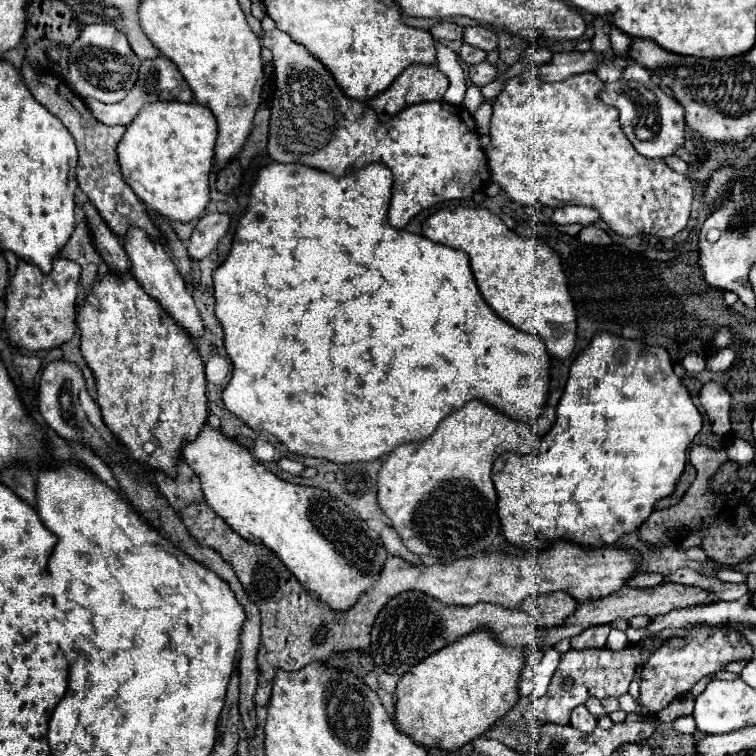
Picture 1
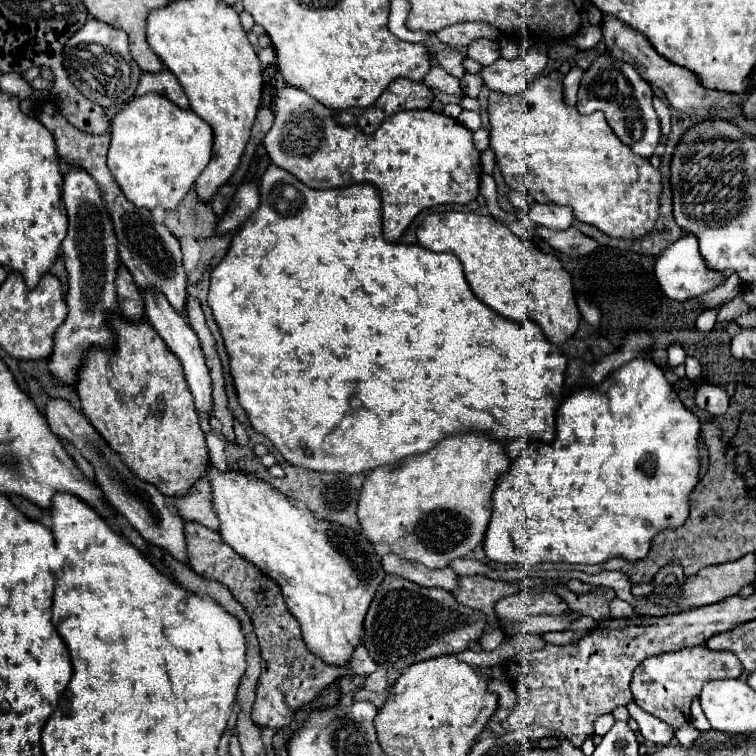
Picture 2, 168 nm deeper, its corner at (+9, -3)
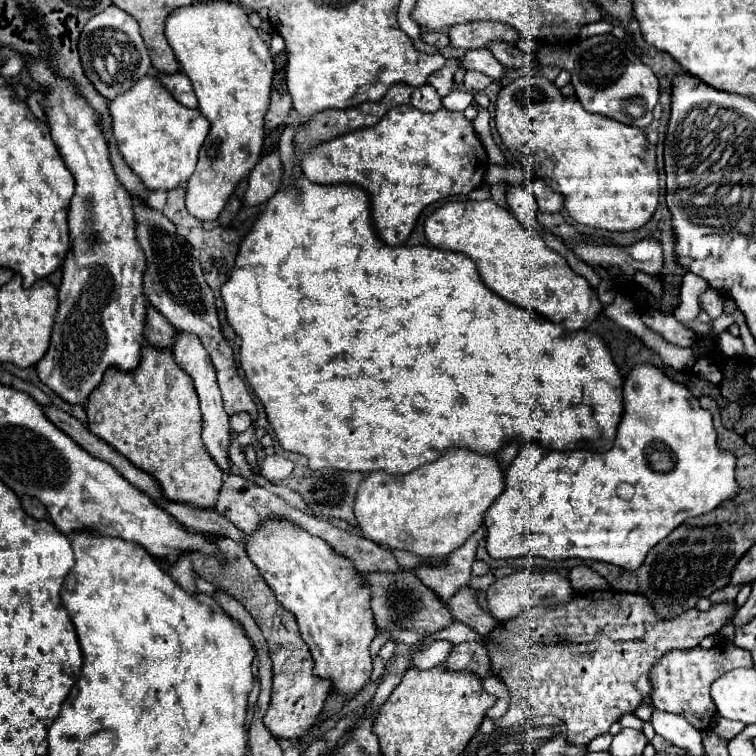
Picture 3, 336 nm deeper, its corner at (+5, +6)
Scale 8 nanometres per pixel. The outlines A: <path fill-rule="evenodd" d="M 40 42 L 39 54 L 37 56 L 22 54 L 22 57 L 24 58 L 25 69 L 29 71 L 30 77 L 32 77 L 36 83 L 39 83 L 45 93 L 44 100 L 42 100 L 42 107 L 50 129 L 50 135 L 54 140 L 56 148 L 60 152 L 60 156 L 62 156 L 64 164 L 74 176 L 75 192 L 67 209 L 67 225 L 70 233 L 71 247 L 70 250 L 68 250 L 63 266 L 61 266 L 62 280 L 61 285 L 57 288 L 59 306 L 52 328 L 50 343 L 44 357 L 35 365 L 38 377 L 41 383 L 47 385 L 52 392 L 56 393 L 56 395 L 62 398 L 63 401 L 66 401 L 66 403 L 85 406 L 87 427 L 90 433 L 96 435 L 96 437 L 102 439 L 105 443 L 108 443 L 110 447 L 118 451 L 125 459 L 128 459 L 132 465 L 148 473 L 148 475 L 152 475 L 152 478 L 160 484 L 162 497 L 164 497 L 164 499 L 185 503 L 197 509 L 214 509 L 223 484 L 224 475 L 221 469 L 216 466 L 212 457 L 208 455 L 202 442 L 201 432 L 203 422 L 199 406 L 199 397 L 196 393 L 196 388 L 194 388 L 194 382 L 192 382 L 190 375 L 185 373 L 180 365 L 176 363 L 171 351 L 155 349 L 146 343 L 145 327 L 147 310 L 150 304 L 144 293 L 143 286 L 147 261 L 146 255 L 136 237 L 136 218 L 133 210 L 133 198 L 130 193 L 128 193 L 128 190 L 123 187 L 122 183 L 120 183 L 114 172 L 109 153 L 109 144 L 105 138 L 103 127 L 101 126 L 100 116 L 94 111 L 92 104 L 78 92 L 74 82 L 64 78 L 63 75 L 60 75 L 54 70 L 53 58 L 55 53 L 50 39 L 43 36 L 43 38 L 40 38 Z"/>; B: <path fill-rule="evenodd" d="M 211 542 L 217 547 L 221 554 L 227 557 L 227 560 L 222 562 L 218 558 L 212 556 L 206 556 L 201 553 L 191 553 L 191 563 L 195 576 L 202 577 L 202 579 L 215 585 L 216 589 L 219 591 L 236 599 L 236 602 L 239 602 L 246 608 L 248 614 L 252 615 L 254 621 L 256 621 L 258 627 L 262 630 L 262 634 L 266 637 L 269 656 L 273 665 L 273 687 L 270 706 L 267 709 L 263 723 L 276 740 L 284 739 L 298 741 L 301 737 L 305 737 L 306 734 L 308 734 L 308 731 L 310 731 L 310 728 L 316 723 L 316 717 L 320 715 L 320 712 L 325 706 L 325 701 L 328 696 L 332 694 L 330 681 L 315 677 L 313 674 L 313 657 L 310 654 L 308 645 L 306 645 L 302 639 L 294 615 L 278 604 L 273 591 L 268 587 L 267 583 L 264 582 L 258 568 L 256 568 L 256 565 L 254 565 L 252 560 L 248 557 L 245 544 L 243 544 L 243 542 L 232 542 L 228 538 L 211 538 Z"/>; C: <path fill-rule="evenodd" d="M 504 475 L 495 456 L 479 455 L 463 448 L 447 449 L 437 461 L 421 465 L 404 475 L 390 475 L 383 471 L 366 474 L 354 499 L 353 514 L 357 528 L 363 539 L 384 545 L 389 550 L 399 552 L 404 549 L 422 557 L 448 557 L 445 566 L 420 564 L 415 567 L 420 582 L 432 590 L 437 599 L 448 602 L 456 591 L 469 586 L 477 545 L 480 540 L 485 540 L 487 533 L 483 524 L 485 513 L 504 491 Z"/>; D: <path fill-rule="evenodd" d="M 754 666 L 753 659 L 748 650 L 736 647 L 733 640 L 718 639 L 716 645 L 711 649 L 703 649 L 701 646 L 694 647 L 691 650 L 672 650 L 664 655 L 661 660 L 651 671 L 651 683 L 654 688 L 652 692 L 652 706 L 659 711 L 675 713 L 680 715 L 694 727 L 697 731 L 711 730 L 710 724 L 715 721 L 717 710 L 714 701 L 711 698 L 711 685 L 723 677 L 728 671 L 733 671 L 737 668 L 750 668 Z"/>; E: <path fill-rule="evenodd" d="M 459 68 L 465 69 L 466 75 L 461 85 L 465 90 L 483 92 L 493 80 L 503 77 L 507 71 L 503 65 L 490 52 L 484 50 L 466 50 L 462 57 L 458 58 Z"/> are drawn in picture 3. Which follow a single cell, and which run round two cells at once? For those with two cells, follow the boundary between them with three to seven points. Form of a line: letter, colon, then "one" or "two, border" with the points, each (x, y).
A: two, border (146, 343), (136, 368), (130, 371), (109, 368), (85, 405)
B: one
C: two, border (482, 523), (465, 541), (448, 557)
D: one
E: two, border (466, 71), (468, 69), (478, 70), (487, 74), (492, 80)

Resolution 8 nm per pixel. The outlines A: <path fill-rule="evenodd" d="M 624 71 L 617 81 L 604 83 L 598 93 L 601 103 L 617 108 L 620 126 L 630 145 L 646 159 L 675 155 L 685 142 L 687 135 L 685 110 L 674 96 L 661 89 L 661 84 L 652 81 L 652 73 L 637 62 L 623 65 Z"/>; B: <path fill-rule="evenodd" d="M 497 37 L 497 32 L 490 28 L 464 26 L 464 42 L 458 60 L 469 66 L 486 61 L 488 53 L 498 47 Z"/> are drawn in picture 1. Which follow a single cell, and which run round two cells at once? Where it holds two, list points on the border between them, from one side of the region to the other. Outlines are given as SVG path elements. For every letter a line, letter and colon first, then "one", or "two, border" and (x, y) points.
A: one
B: two, border (463, 42), (481, 48), (487, 53)

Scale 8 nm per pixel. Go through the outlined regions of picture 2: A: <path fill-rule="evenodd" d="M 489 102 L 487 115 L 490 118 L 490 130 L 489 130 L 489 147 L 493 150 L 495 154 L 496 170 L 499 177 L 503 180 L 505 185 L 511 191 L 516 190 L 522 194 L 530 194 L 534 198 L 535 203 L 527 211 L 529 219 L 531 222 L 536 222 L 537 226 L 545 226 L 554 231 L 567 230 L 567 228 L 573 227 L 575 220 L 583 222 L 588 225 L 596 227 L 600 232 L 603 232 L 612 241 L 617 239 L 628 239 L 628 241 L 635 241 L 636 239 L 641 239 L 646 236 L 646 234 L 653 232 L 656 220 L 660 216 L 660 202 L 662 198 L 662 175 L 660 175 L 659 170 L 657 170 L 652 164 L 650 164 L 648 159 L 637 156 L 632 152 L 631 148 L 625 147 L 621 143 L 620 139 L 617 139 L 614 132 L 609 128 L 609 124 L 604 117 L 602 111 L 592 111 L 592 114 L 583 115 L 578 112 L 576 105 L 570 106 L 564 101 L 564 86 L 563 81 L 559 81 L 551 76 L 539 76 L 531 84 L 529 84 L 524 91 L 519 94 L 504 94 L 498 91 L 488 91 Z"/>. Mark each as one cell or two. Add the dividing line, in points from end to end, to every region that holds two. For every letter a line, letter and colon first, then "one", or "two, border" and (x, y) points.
A: two, border (535, 203), (567, 205), (573, 212), (575, 219)

